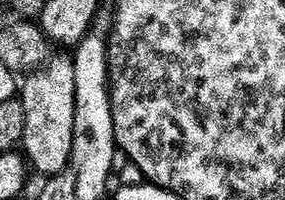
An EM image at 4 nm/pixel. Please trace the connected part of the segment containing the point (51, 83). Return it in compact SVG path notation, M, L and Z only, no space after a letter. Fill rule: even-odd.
M73 57L54 58L43 61L41 65L33 71L31 78L21 79L20 101L24 112L23 134L20 139L21 145L26 145L24 149L25 157L29 163L34 165L45 176L58 176L67 169L71 163L74 148L74 117L76 116L76 80L74 79Z

